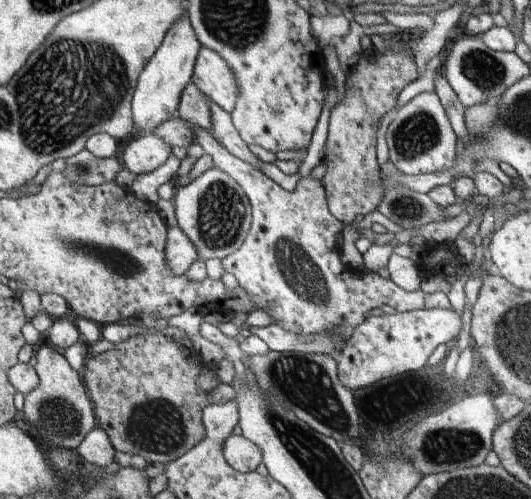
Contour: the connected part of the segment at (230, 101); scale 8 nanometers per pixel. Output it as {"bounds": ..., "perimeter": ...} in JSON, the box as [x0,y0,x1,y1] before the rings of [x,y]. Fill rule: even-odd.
{"bounds":[193,47,241,114],"perimeter":[[[202,47],[194,64],[193,84],[229,114],[233,112],[241,94],[241,86],[233,69],[218,52]]]}

